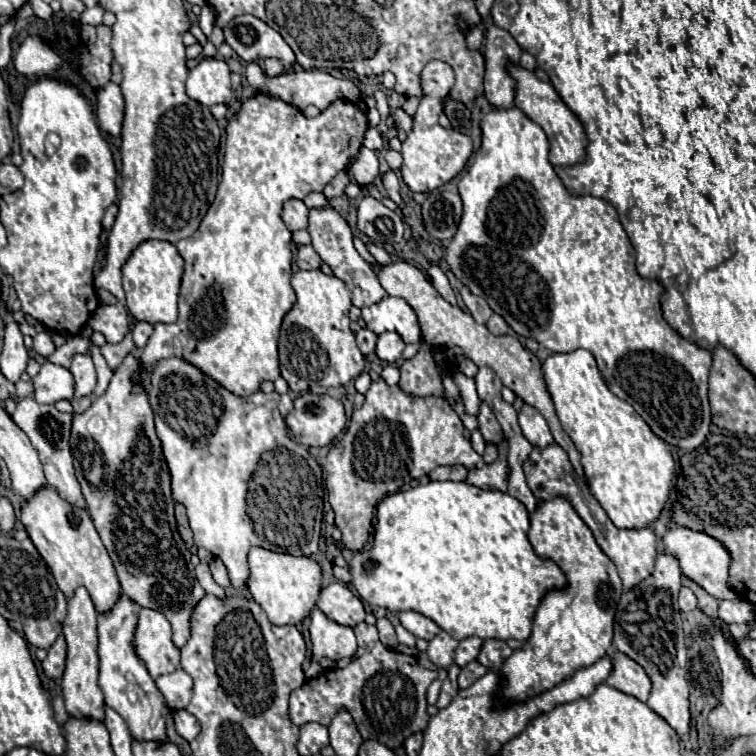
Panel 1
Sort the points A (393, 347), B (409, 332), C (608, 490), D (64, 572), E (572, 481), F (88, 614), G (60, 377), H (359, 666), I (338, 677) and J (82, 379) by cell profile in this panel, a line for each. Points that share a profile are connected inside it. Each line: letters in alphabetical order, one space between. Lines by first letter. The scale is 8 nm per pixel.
A
B
C
D
E
F
G
H I
J

